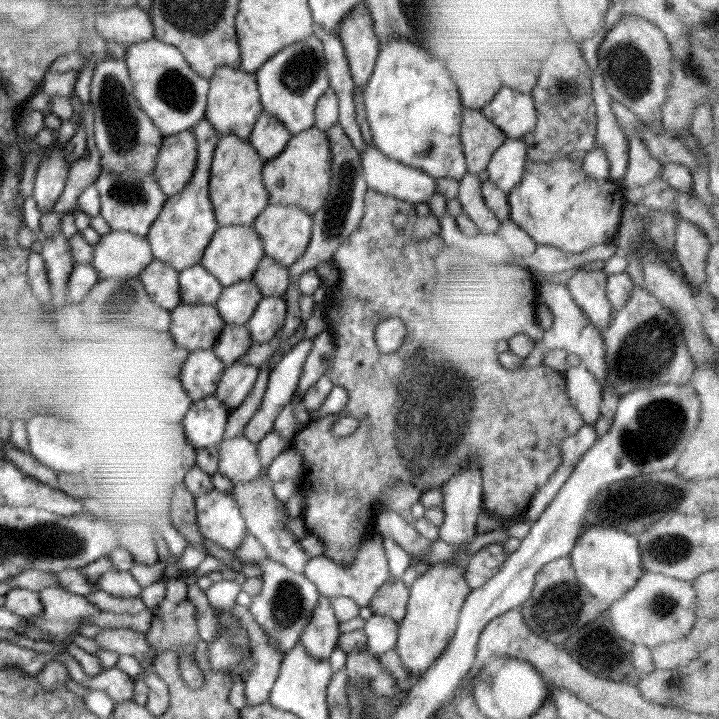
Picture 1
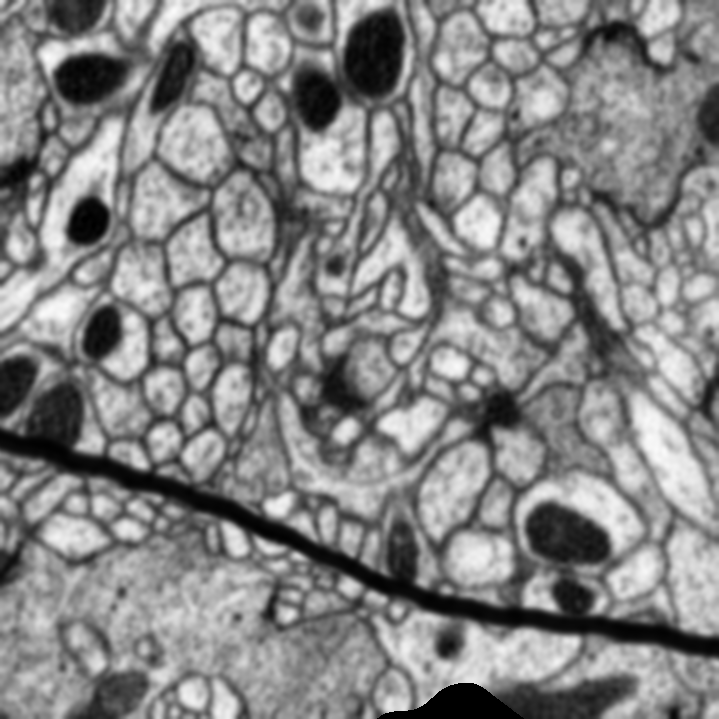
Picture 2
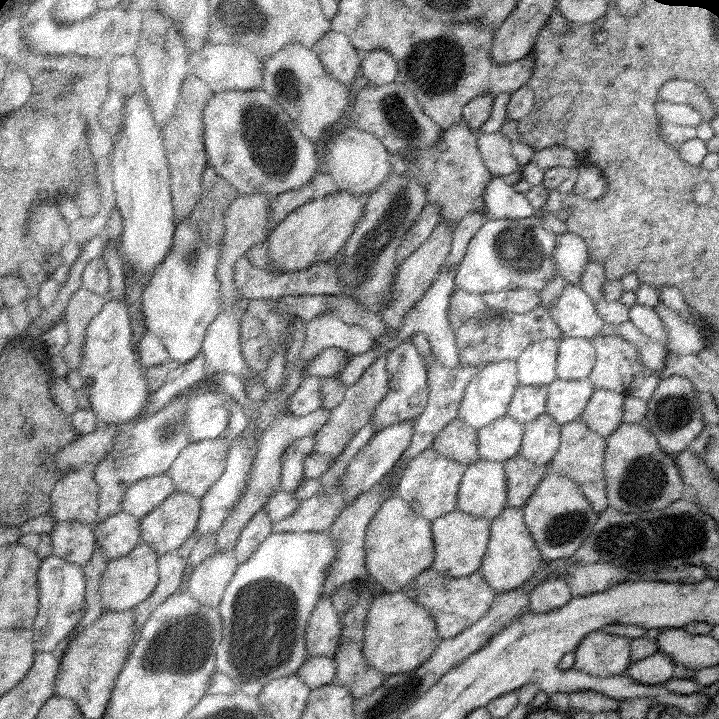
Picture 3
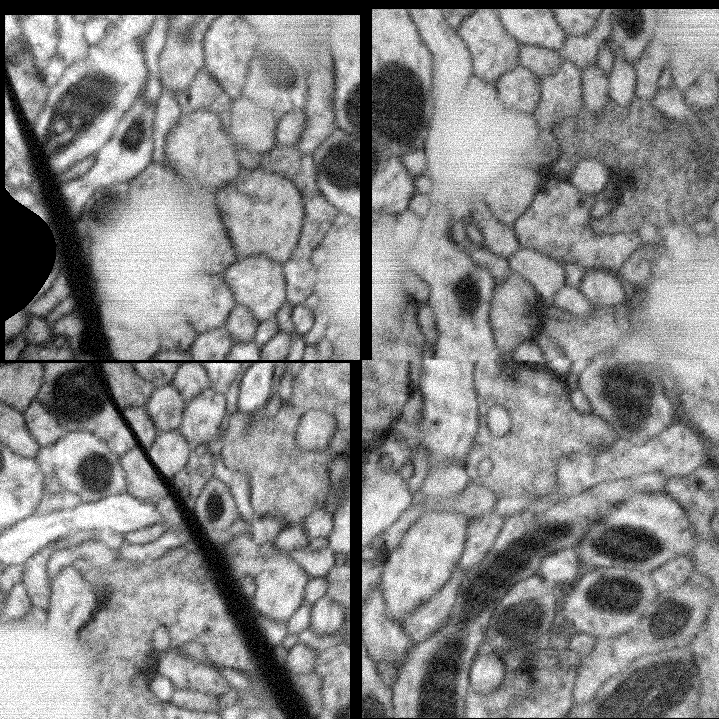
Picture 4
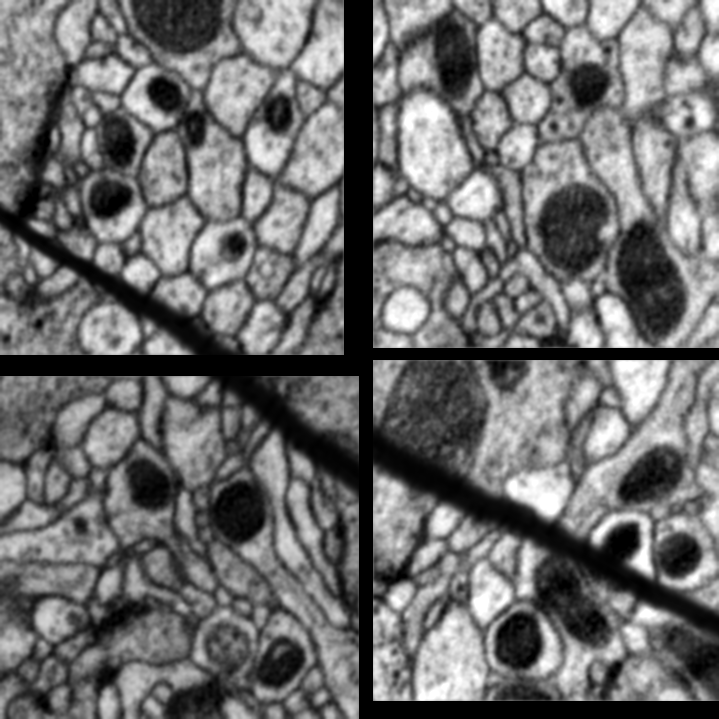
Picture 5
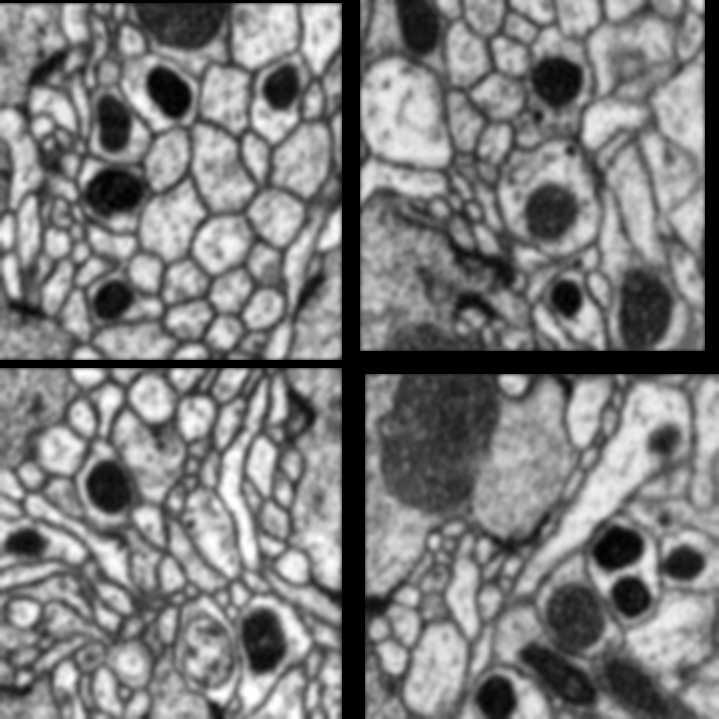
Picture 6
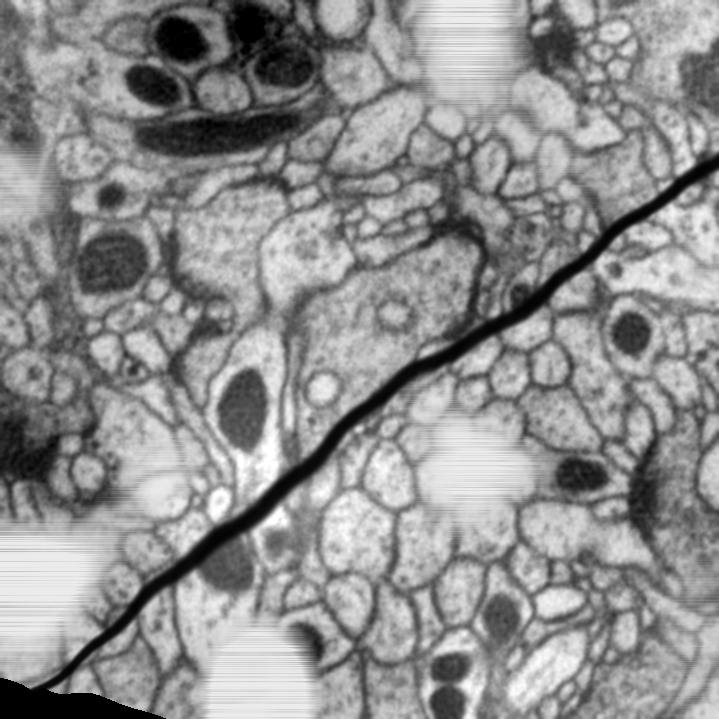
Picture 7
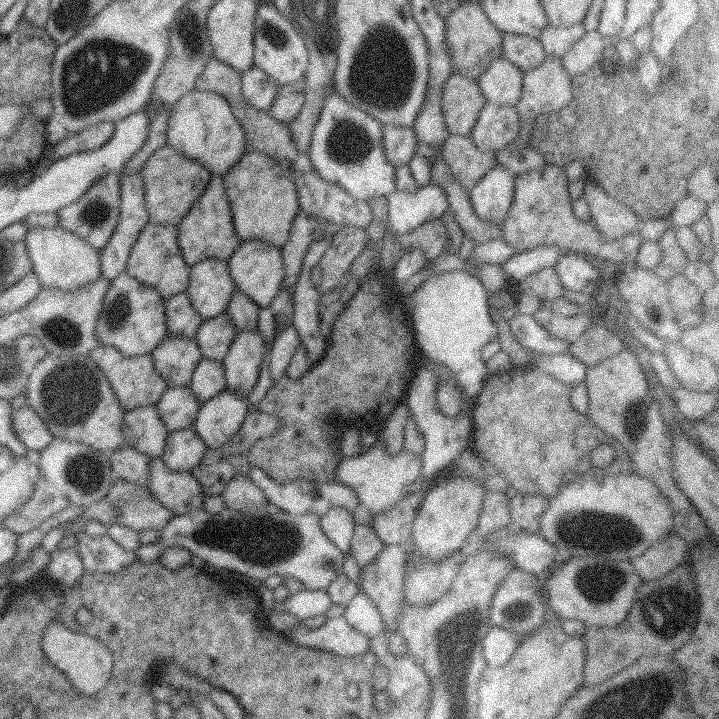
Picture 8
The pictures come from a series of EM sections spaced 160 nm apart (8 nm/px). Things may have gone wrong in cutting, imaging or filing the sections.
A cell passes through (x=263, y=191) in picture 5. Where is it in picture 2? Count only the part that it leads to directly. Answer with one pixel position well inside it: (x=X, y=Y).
(x=248, y=86)

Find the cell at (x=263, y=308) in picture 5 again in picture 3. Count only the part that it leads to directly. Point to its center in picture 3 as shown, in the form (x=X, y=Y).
(x=486, y=398)

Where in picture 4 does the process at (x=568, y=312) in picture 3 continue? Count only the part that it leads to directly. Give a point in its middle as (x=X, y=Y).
(x=122, y=514)

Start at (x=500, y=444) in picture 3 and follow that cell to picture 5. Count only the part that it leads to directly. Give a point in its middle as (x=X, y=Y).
(x=224, y=312)

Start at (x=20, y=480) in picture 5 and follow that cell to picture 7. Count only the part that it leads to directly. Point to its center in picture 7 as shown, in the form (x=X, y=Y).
(x=718, y=479)

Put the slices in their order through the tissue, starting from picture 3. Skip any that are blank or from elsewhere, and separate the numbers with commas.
3, 2, 8, 4, 7, 1, 6, 5

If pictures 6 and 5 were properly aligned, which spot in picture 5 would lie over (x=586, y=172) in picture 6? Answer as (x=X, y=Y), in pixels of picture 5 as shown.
(x=607, y=180)

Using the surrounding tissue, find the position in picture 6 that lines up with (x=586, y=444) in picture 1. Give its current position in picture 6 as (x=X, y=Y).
(x=591, y=458)

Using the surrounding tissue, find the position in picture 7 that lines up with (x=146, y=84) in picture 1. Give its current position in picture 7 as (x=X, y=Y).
(x=456, y=685)

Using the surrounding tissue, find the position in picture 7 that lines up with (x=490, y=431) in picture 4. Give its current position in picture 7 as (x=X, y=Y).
(x=259, y=250)

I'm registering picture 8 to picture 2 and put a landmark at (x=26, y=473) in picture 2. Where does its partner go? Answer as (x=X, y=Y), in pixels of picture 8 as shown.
(x=18, y=501)

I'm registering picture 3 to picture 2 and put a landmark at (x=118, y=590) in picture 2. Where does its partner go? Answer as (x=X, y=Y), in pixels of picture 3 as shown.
(x=699, y=268)

